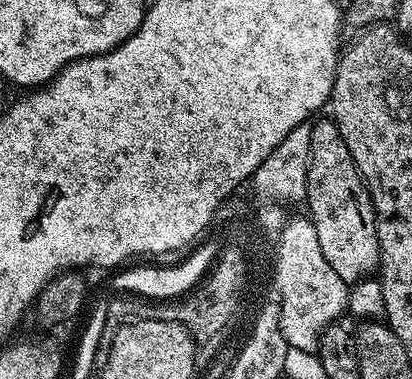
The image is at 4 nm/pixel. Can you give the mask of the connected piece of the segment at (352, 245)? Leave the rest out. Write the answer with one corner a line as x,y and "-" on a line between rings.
330,118
317,120
311,123
311,154
310,165
307,166
307,190
304,204
310,207
308,219
316,228
324,258
328,260
332,269
336,270
336,274
350,286
369,277
372,273
370,271
373,268
375,271
379,267
378,216
374,212
370,192
366,189
366,183
363,182
361,174
358,173
356,162
340,134
338,125

